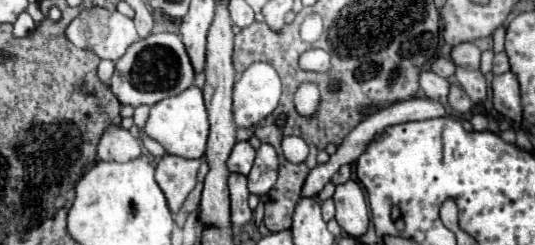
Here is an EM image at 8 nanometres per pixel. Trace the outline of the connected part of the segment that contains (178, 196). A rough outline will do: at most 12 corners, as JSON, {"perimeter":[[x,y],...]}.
{"perimeter":[[164,155],[156,181],[176,213],[196,185],[200,159]]}

